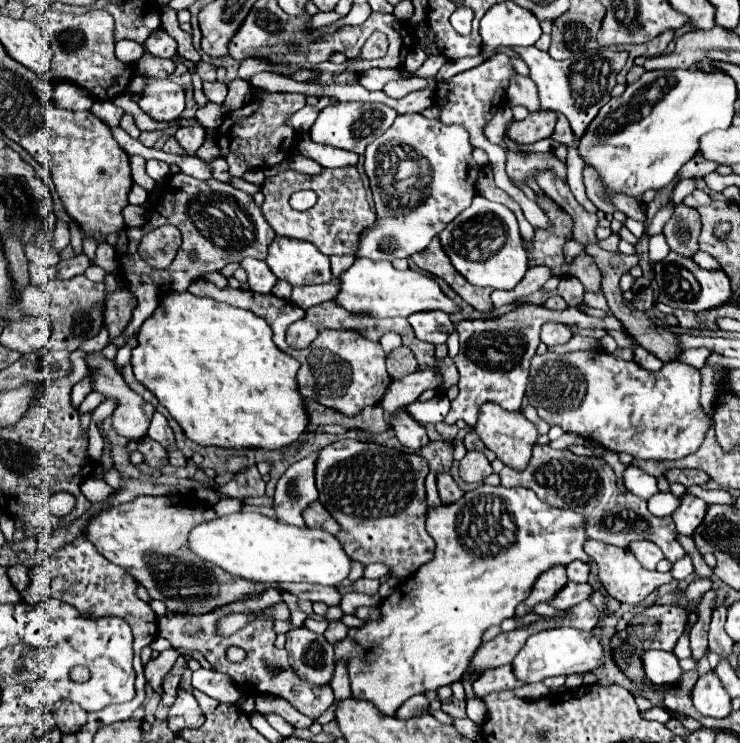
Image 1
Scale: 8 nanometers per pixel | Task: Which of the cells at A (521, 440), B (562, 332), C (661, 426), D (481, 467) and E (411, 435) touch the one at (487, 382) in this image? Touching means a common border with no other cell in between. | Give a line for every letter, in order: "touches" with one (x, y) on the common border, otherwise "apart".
A: touches (496, 403)
B: touches (554, 321)
C: touches (528, 374)
D: apart
E: apart

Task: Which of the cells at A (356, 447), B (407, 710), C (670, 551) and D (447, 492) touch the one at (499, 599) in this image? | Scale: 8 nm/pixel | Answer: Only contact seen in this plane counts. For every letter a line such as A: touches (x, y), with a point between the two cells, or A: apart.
A: touches (434, 548)
B: touches (406, 700)
C: touches (550, 505)
D: touches (453, 501)

